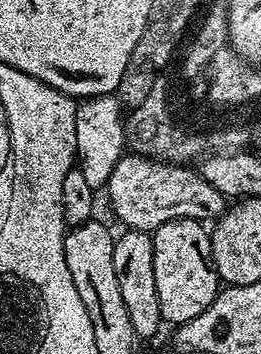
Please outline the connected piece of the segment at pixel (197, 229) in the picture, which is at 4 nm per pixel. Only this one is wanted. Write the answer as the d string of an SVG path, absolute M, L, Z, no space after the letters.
M173 220L160 226L152 235L160 314L167 325L186 324L196 318L196 314L204 314L220 291L218 271L210 261L212 246L207 225L196 220Z

